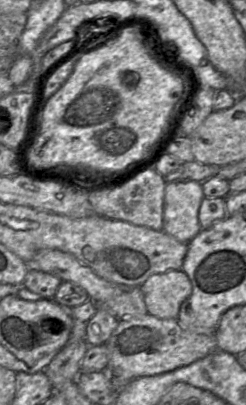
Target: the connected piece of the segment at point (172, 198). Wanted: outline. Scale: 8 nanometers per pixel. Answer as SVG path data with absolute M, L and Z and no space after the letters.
M166 182L163 230L189 243L202 230L198 214L204 197L202 182Z

